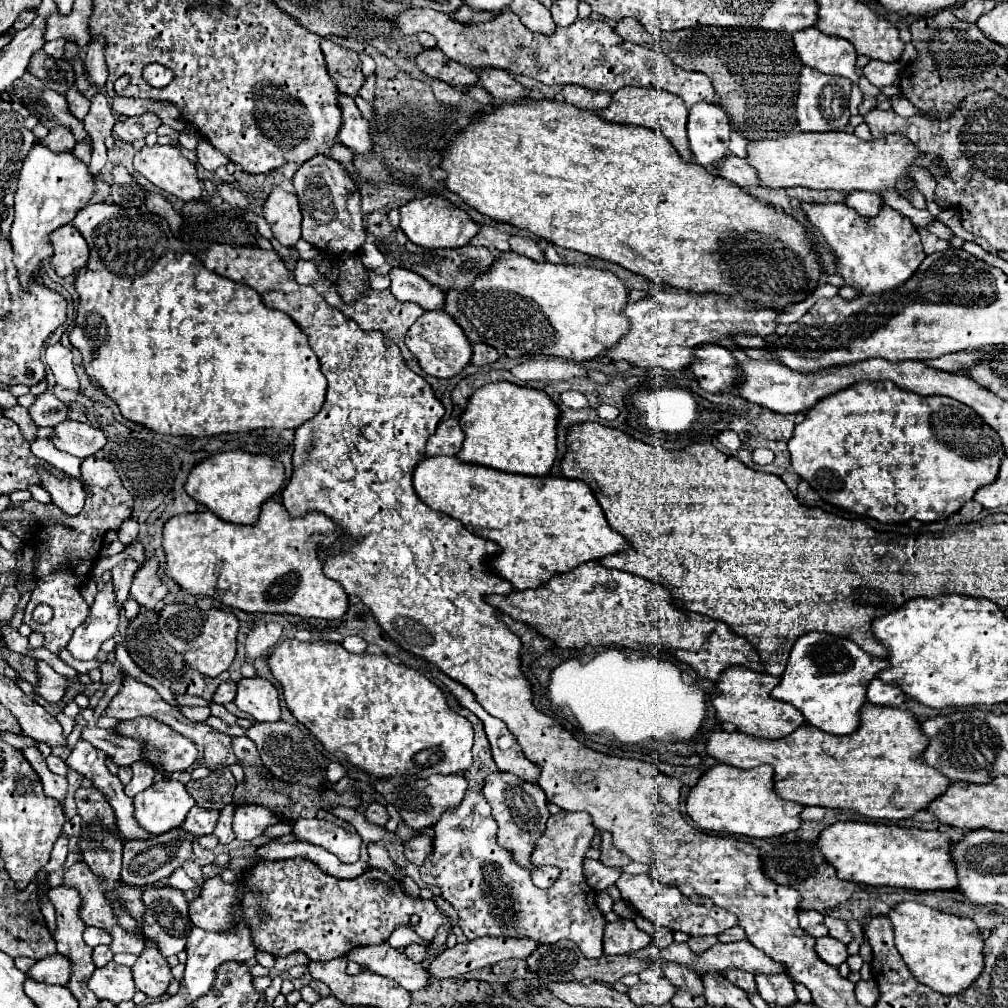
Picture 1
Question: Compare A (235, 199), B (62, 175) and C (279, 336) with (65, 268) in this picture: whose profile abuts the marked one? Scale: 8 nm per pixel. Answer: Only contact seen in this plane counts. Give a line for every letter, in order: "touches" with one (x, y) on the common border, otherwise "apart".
A: apart
B: touches (51, 240)
C: touches (85, 241)

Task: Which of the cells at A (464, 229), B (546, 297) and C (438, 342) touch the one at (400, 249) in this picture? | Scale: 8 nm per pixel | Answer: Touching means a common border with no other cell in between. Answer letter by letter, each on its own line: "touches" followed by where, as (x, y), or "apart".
A: touches (427, 247)
B: touches (477, 278)
C: apart

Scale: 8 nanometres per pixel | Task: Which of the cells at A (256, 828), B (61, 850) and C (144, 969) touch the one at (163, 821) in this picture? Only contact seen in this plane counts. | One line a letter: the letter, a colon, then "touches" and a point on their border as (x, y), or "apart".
A: apart
B: apart
C: apart

